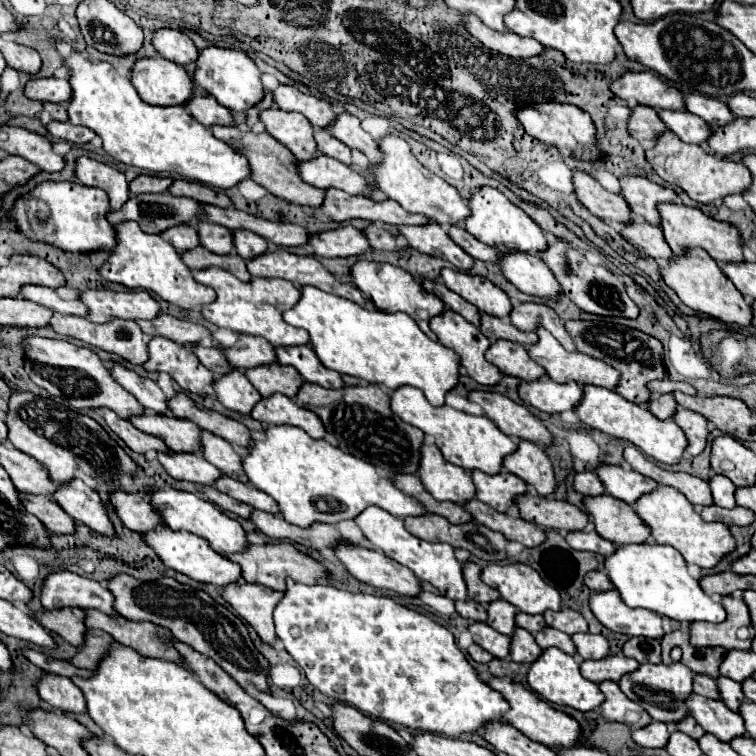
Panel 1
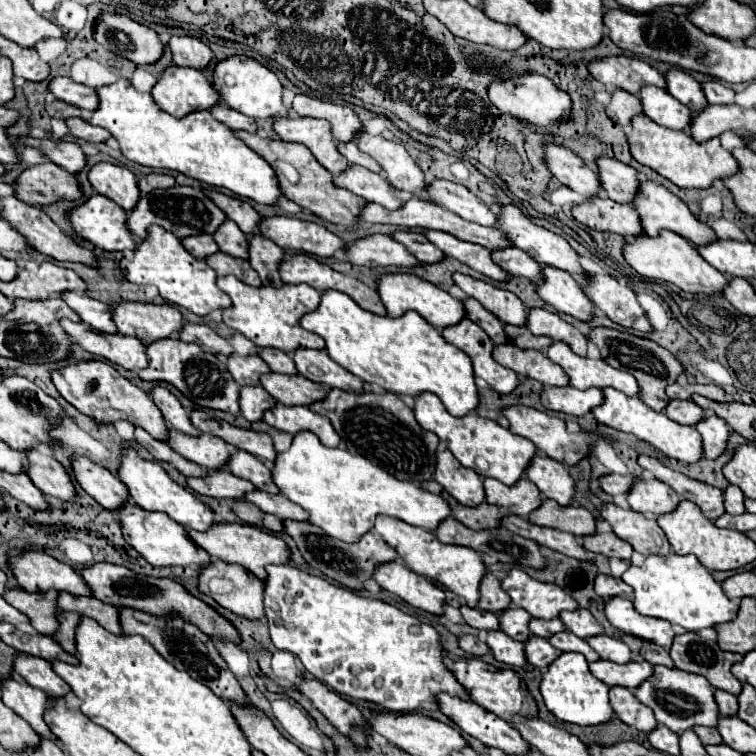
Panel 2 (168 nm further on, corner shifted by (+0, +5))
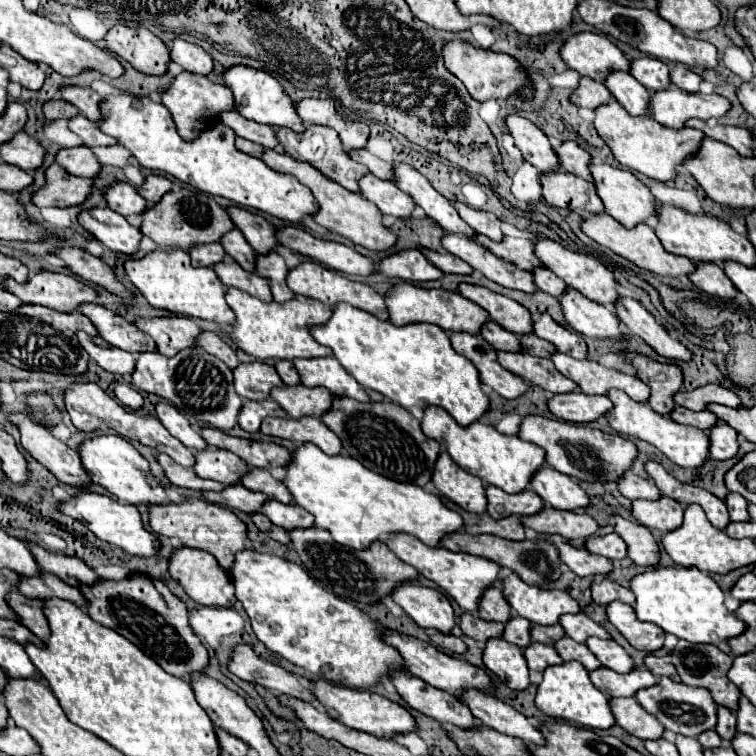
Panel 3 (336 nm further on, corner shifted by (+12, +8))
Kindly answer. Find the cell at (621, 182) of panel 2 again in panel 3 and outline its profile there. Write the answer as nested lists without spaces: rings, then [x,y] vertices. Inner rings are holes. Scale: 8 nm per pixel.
[[[568,140],[568,142],[562,142],[558,148],[556,148],[556,154],[558,154],[558,160],[560,160],[560,166],[584,180],[590,180],[592,182],[592,176],[588,172],[588,164],[590,164],[590,156],[588,152],[584,152],[576,142]]]

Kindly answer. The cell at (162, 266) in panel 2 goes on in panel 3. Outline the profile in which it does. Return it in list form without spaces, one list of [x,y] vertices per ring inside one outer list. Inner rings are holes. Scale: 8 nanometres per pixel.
[[[180,250],[166,252],[150,252],[142,260],[128,260],[124,264],[124,270],[130,278],[130,282],[146,296],[146,300],[154,308],[168,310],[176,316],[186,318],[202,318],[216,324],[232,326],[236,322],[234,312],[226,304],[226,286],[220,282],[216,272],[212,268],[194,268],[190,264],[190,256]]]

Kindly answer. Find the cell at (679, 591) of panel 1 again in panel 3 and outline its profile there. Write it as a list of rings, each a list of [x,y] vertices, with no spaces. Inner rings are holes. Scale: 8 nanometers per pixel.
[[[674,566],[646,570],[644,574],[632,578],[630,588],[636,594],[634,610],[640,620],[652,622],[664,632],[692,644],[712,644],[712,634],[716,634],[718,640],[726,642],[746,630],[744,620],[736,618],[724,608],[724,592],[718,588],[718,584],[696,568]]]

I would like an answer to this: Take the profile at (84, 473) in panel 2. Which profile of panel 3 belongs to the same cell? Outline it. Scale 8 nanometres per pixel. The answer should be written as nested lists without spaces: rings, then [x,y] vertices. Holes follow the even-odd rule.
[[[10,414],[8,420],[20,430],[22,448],[40,464],[44,464],[60,482],[82,488],[90,482],[88,472],[80,464],[76,450],[54,438],[42,424],[34,422],[26,414]]]

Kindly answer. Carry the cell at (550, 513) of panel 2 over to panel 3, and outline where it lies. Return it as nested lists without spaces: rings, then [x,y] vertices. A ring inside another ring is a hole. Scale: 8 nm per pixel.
[[[546,506],[544,512],[538,512],[536,516],[524,516],[522,524],[524,528],[532,528],[542,536],[558,534],[566,540],[586,540],[598,530],[596,520],[588,514],[560,512],[550,506]]]

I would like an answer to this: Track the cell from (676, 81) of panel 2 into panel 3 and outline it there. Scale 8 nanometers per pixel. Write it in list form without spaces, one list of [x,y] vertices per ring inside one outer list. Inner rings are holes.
[[[642,56],[630,62],[630,74],[648,90],[656,92],[660,88],[668,88],[670,80],[668,80],[668,66],[662,60],[650,58],[650,56]]]

